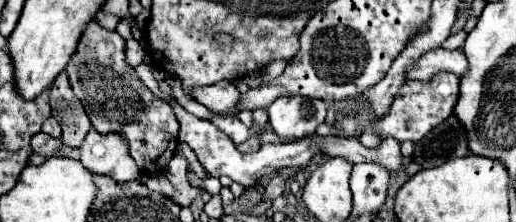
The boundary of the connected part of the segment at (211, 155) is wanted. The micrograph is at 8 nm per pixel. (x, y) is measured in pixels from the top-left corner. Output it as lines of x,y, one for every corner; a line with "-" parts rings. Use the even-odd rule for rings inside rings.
142,62
140,66
136,66
136,74
138,78
156,94
160,96
162,100
166,100
172,108
174,108
174,114
180,122
180,128
178,132
178,140
180,142
189,142
189,147
196,152
198,160
202,162
202,166
208,170
208,176
214,176
214,178
220,178
222,174
230,176
234,182
242,184
244,188
248,186
256,186
260,182
260,178
264,176
270,176
274,174
276,170
280,168
308,168
312,164
312,158
314,154
322,152
322,148
312,140
312,138
302,138
302,140
296,140
296,142
276,142
276,144
262,144
262,148
258,152
252,152
252,154
242,154
236,150
234,142
224,134
220,132
214,124
210,124
208,120
200,120
192,114
188,114
182,106
174,104
168,96
164,96
154,80
154,74
152,74
152,66

